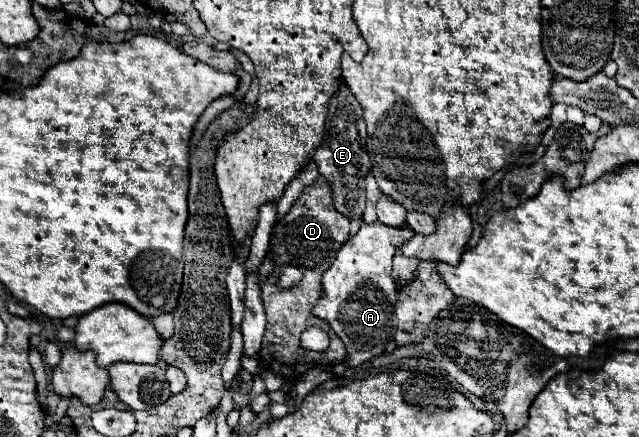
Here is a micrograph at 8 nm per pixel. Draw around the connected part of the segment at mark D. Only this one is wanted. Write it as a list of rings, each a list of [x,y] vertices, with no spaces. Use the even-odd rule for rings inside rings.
[[[318,176],[314,184],[304,188],[302,196],[292,204],[290,214],[278,220],[274,228],[272,244],[270,244],[274,272],[266,276],[260,286],[262,304],[268,316],[260,360],[274,374],[284,376],[284,378],[294,378],[294,374],[304,374],[314,364],[336,364],[344,360],[344,354],[346,354],[344,342],[340,342],[336,332],[330,330],[328,322],[312,314],[312,306],[322,298],[324,270],[334,262],[340,246],[348,240],[348,236],[350,236],[350,222],[340,212],[336,212],[332,186],[328,186],[328,182],[324,182],[322,176]],[[280,264],[294,264],[304,272],[304,278],[292,290],[282,292],[274,286]],[[310,326],[318,326],[330,336],[330,346],[326,352],[310,352],[300,346],[300,334]]]

